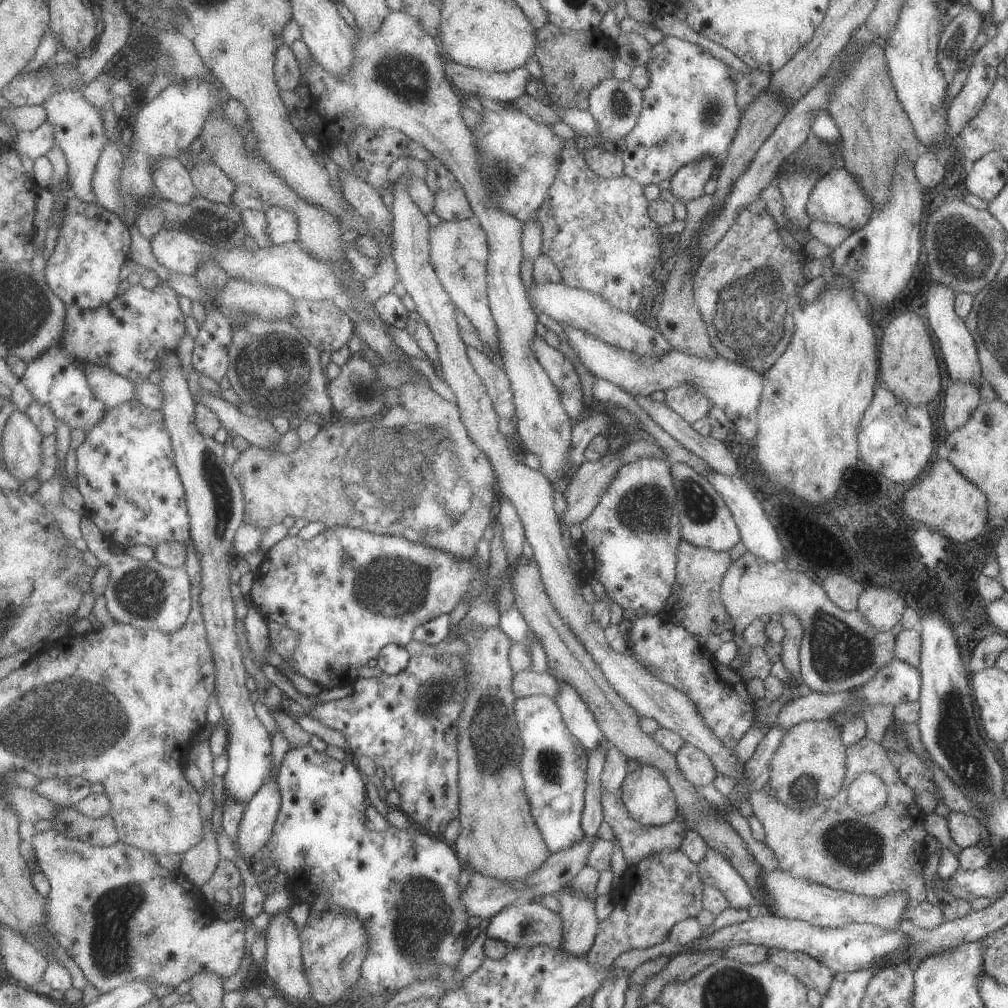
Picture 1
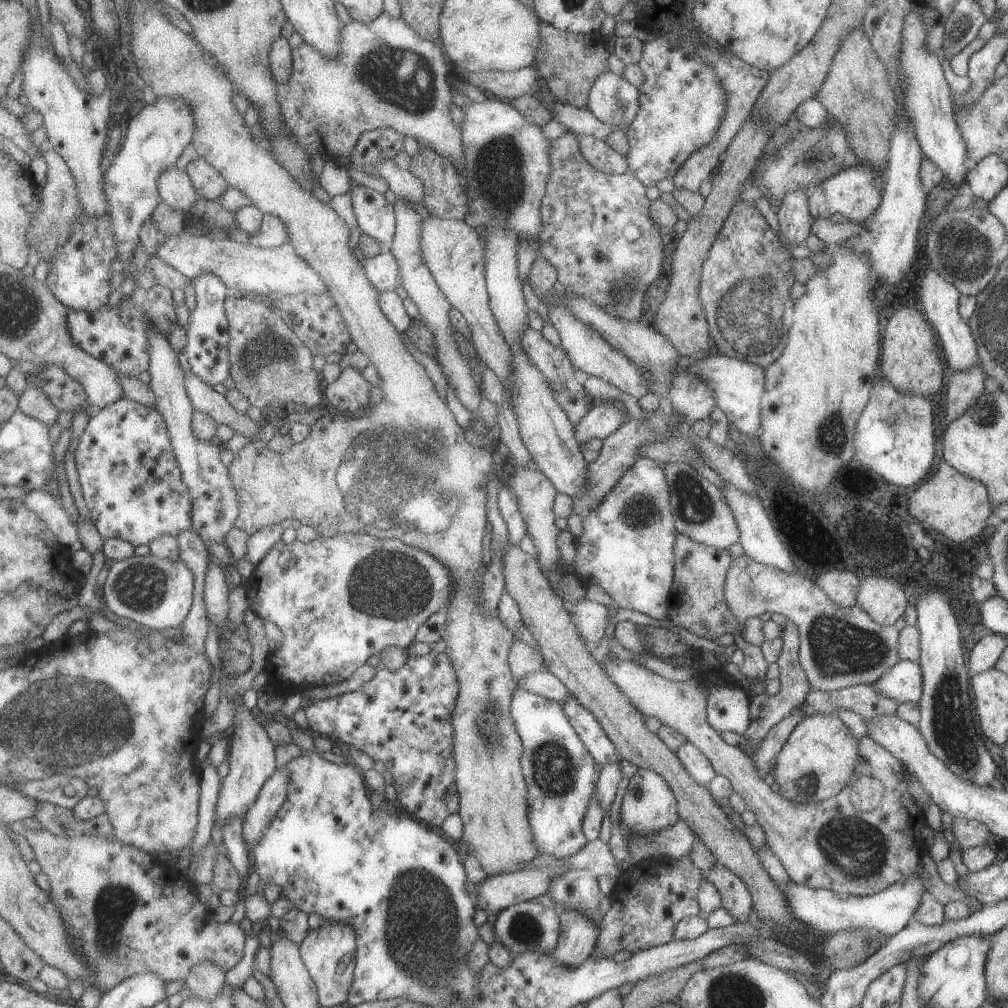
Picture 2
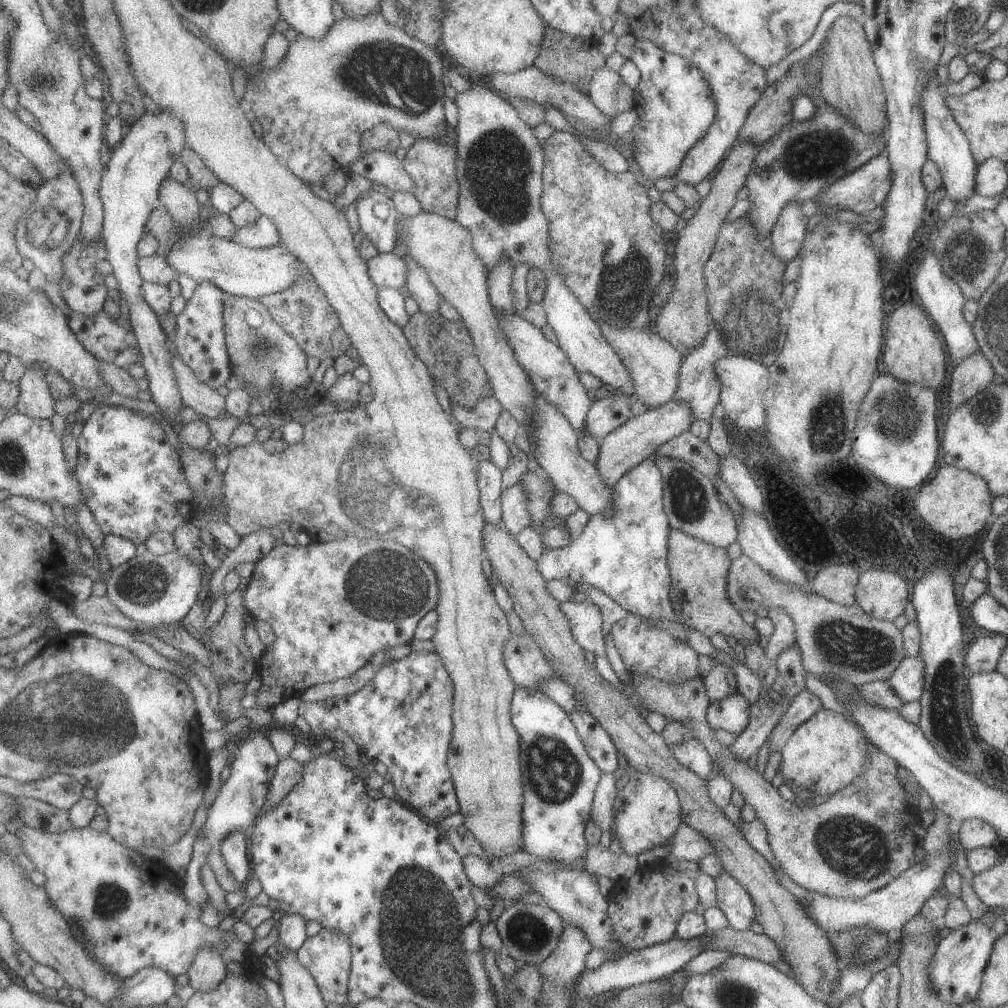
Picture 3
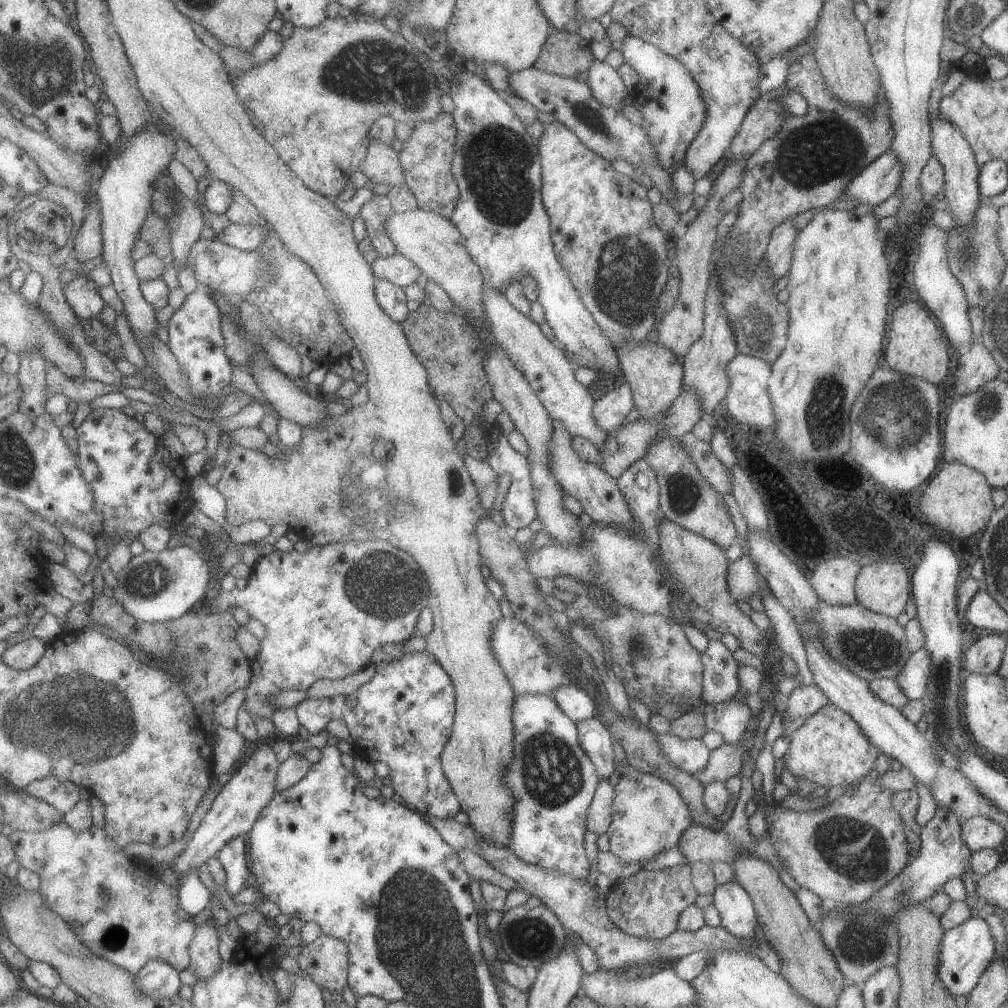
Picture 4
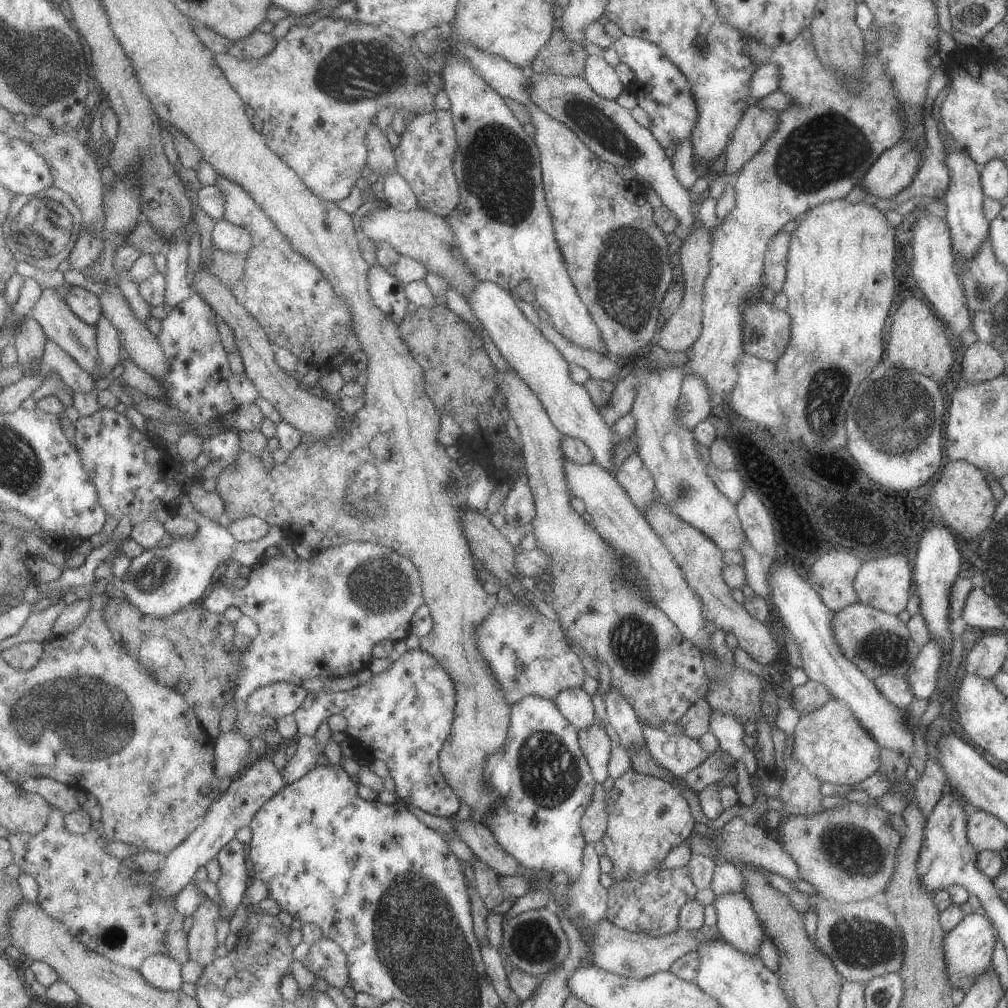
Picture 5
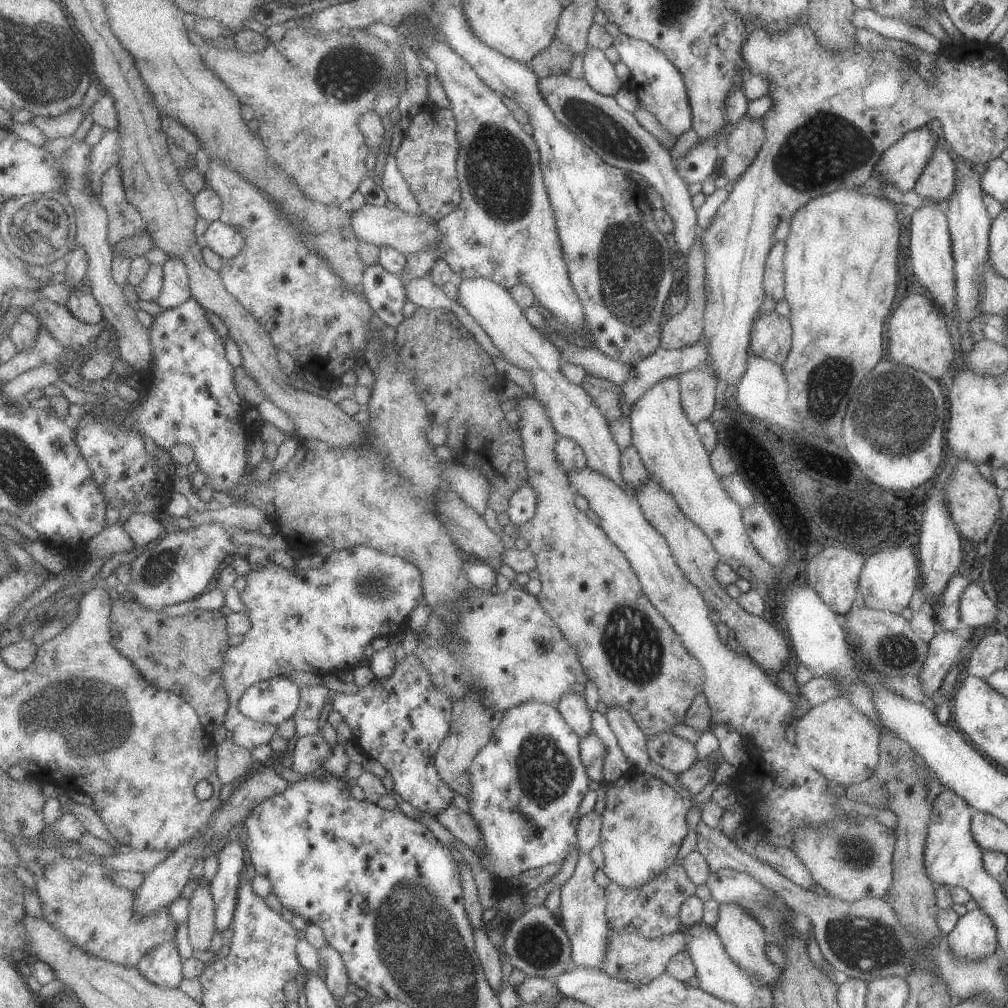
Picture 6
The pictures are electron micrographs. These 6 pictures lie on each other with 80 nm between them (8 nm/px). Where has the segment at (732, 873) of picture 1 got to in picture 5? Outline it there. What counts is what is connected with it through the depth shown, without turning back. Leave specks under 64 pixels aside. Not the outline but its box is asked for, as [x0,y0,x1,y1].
[715,891,764,955]

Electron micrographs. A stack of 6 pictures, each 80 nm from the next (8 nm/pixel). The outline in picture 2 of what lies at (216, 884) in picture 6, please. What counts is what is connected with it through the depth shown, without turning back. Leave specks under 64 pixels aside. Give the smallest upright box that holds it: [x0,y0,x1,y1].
[223,815,253,878]

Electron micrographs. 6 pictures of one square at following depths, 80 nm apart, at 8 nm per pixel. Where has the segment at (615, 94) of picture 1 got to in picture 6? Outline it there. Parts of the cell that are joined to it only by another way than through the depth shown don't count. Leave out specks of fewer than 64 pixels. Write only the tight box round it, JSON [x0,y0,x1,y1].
[582,49,621,97]

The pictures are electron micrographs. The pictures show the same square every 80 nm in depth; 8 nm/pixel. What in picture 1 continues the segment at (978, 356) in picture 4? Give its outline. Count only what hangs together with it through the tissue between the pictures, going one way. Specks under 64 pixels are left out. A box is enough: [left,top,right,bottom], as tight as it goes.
[941,381,980,434]

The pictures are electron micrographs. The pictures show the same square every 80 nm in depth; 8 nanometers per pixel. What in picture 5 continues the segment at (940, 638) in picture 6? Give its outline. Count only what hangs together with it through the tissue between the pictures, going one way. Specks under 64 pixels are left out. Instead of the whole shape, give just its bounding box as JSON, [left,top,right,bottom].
[905,640,941,700]

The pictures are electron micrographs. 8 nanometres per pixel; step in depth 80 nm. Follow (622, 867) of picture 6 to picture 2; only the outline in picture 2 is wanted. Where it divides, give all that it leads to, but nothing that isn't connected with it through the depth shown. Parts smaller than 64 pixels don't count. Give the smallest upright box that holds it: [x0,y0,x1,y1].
[619,769,678,835]

